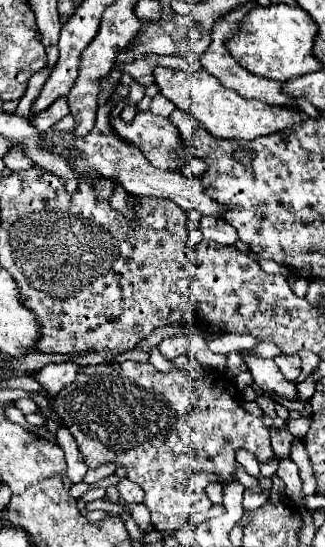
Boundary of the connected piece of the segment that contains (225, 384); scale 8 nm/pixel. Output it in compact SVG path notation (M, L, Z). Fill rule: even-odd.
M124 361L124 363L118 363L118 365L88 365L88 367L82 367L80 373L78 373L78 379L68 385L66 389L62 389L58 393L58 397L52 401L54 405L54 411L64 419L64 423L68 425L70 433L74 435L76 443L78 443L78 449L80 453L84 455L84 461L90 469L96 469L100 465L106 465L106 463L116 463L118 467L124 467L128 471L128 479L134 481L136 485L142 487L142 491L146 493L144 497L144 505L148 507L150 515L152 515L152 525L156 531L178 531L182 529L186 523L188 523L188 517L192 513L198 513L198 511L206 511L212 507L210 499L206 497L206 485L216 481L216 483L232 483L236 481L234 477L234 469L236 469L236 451L238 449L248 449L250 453L256 455L256 459L260 463L264 463L266 459L272 459L274 457L274 451L270 449L270 431L268 427L264 427L262 419L254 415L250 415L244 407L242 407L242 401L240 401L240 395L238 395L238 389L234 387L234 383L224 377L224 375L214 375L214 373L200 373L200 375L188 375L188 373L174 373L174 375L168 375L168 381L164 381L164 373L156 371L156 369L148 369L146 373L148 381L144 381L144 363L136 363L136 361Z

